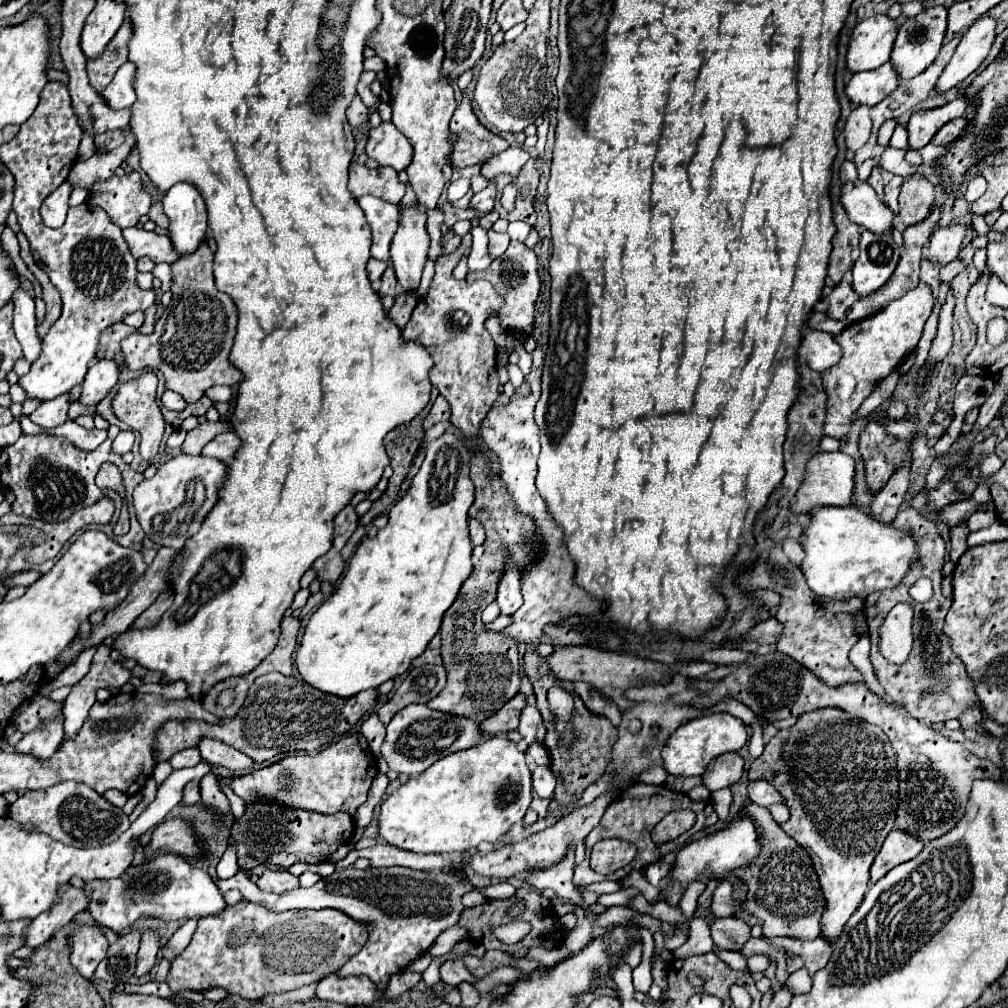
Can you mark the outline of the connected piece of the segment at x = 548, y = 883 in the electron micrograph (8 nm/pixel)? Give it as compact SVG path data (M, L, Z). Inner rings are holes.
M570 849L570 853L566 855L566 861L562 861L562 865L554 865L554 869L542 869L542 871L532 871L526 879L528 885L536 887L536 889L554 889L558 895L574 901L576 905L580 905L582 909L588 909L580 895L576 893L576 887L572 885L572 875L574 875L574 849Z

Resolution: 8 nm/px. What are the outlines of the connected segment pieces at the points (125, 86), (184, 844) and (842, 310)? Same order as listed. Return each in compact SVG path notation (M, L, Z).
M130 61L124 63L116 71L112 83L102 91L102 97L106 99L106 103L110 103L110 107L124 109L124 107L130 107L136 101L134 75L136 75L136 65L132 65Z
M168 819L162 821L146 847L146 853L154 851L166 851L166 853L178 853L178 855L200 855L198 841L190 829L190 825L182 819Z
M840 281L840 283L836 285L836 289L834 289L826 299L828 299L828 303L830 303L828 315L830 315L832 319L844 319L846 313L848 313L848 309L850 309L858 299L862 299L862 297L852 289L850 283Z

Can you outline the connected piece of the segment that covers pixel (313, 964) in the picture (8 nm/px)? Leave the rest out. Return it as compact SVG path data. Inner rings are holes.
M240 901L218 917L198 921L190 945L172 961L166 983L172 993L222 987L228 995L254 1001L268 993L284 993L336 973L368 939L368 927L338 909L268 911Z

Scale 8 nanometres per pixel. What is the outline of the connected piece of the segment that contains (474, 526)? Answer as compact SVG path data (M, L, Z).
M470 519L470 539L472 539L472 545L484 543L484 527L478 519Z

